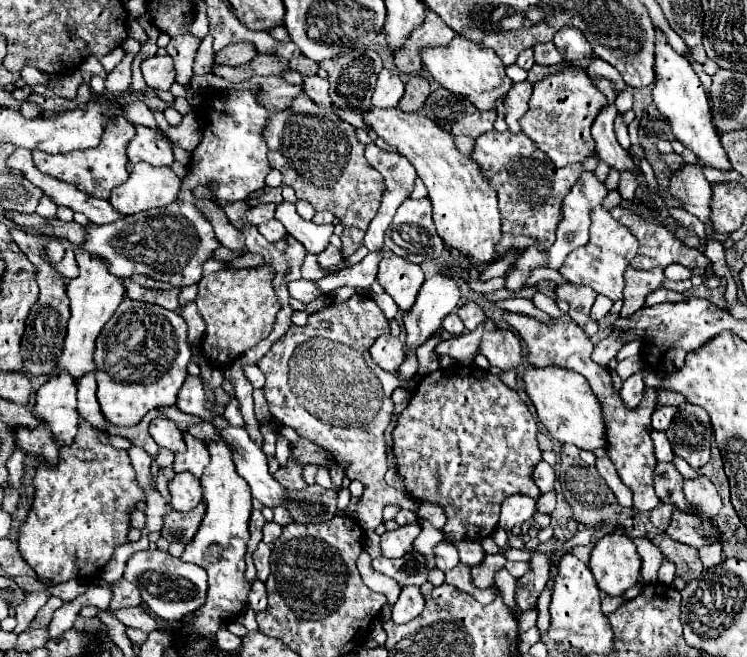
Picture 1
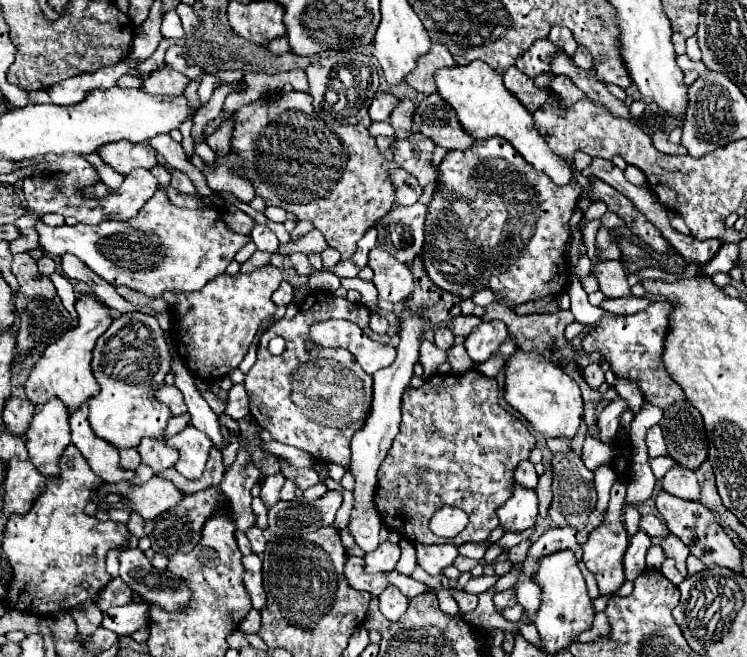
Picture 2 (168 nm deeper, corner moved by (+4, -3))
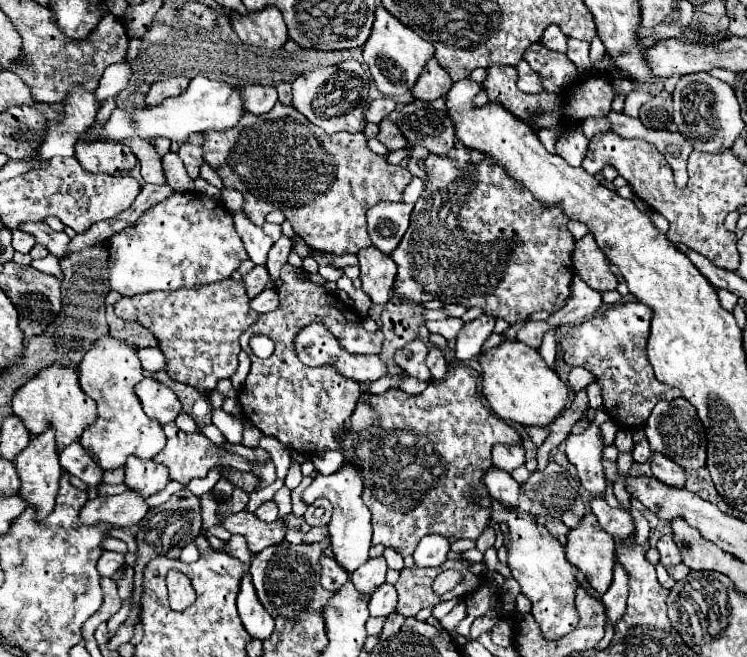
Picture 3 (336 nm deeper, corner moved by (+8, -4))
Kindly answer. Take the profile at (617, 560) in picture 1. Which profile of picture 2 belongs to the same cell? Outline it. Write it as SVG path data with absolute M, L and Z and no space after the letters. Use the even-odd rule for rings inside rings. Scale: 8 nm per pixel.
M616 480L612 490L610 490L610 504L608 504L608 512L604 514L604 520L600 526L596 526L590 534L588 540L582 544L582 552L584 552L584 564L586 568L596 576L598 588L604 596L610 596L614 592L620 590L620 586L624 584L624 566L622 566L622 556L624 556L624 548L628 548L628 534L624 530L622 524L622 506L624 506L624 496L626 496L626 482L624 480Z

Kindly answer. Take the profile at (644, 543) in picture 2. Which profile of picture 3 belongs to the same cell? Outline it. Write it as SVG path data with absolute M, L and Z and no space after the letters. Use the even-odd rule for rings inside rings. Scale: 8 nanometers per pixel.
M616 563L614 581L610 589L602 595L602 603L606 605L606 615L610 617L612 623L616 623L624 615L626 599L628 599L628 571L624 565Z

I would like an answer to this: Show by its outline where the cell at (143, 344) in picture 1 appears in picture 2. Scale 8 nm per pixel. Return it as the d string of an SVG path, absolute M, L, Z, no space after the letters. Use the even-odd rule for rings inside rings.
M144 312L118 316L98 338L92 356L92 372L100 384L100 394L88 402L88 422L94 434L118 450L136 448L142 438L162 440L170 412L154 400L152 392L164 384L164 376L168 374L170 344L158 320Z

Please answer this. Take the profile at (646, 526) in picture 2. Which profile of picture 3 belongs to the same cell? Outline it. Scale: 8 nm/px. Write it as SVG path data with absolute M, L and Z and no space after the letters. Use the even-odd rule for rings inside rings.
M592 499L590 507L592 507L592 513L598 517L600 527L612 533L614 539L624 539L636 531L634 517L628 511L614 509L604 499Z

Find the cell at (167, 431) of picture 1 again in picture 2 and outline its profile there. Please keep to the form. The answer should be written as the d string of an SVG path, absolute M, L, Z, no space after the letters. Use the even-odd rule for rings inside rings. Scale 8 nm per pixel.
M142 440L138 452L142 464L150 466L154 474L164 472L166 468L174 466L174 462L178 460L178 452L174 448L168 448L162 440Z

